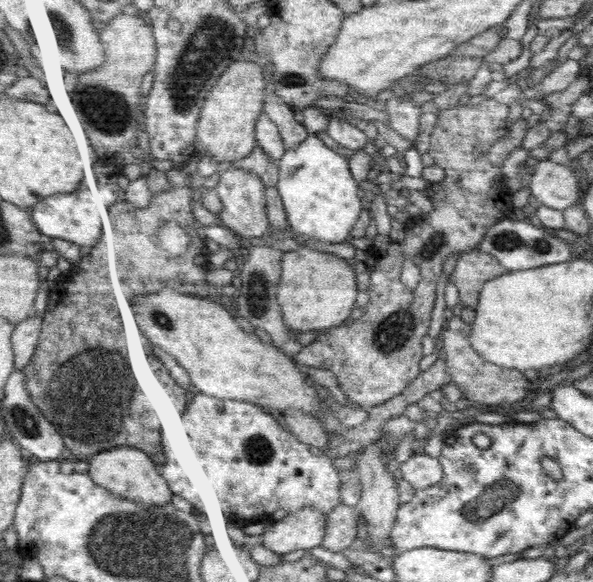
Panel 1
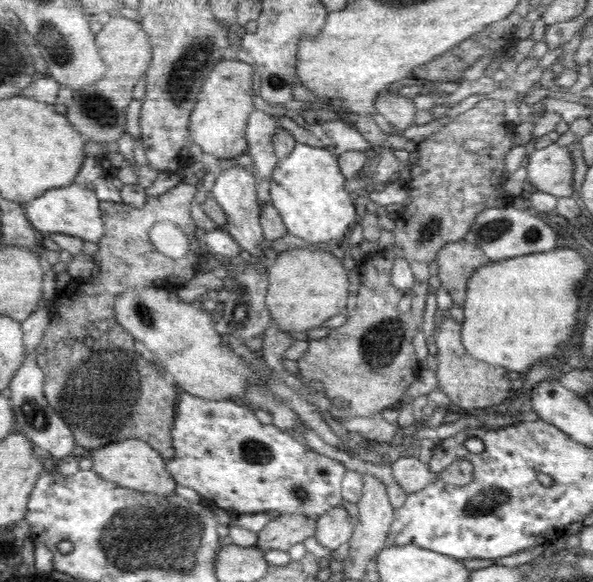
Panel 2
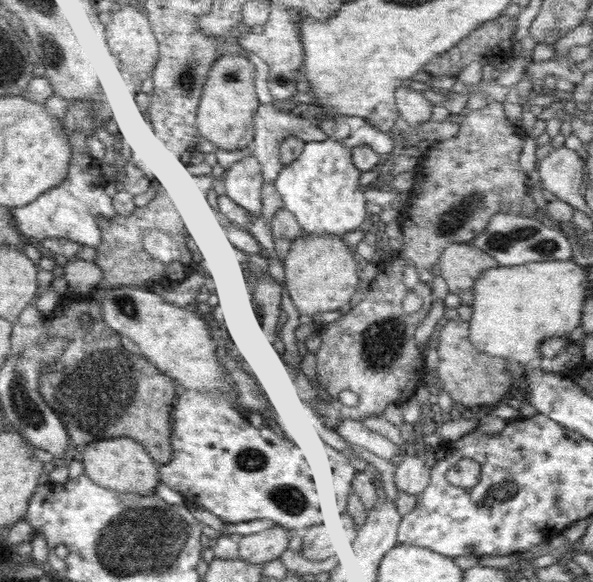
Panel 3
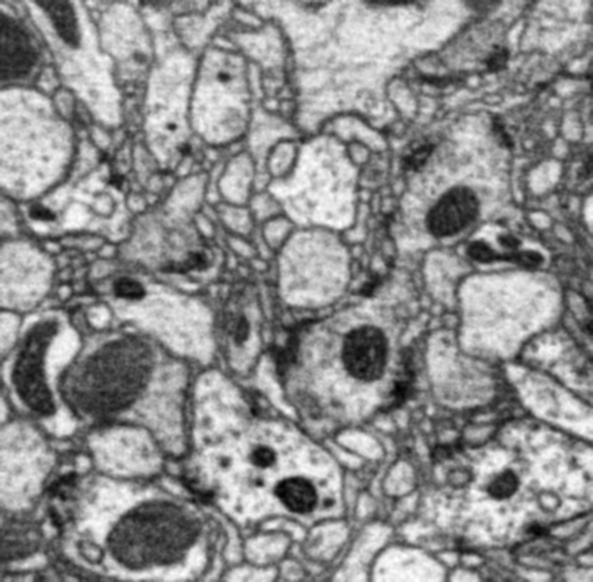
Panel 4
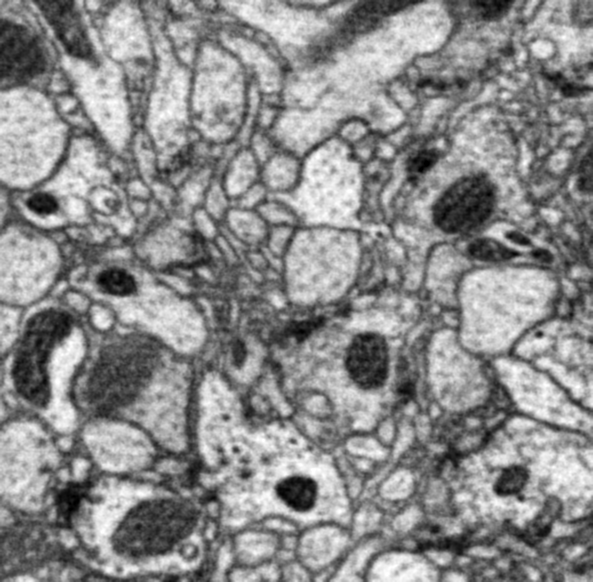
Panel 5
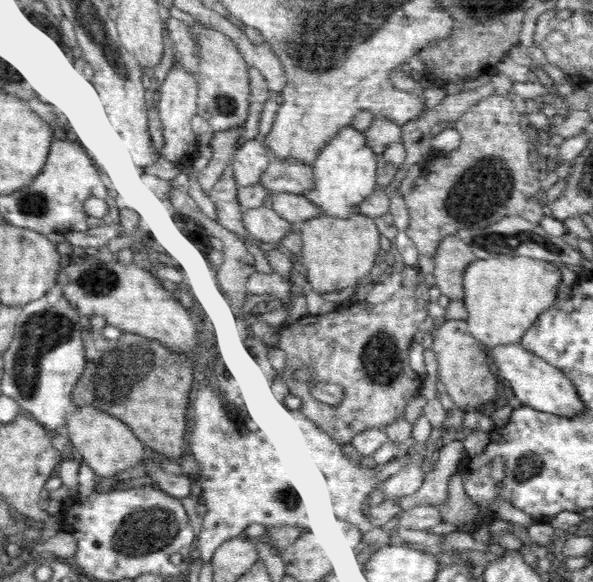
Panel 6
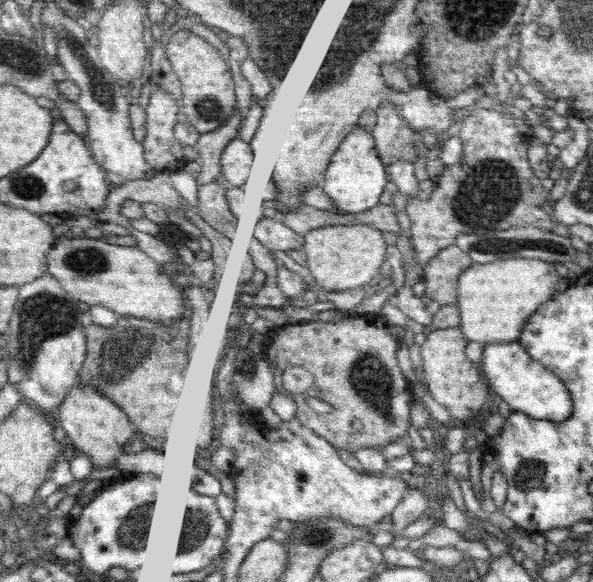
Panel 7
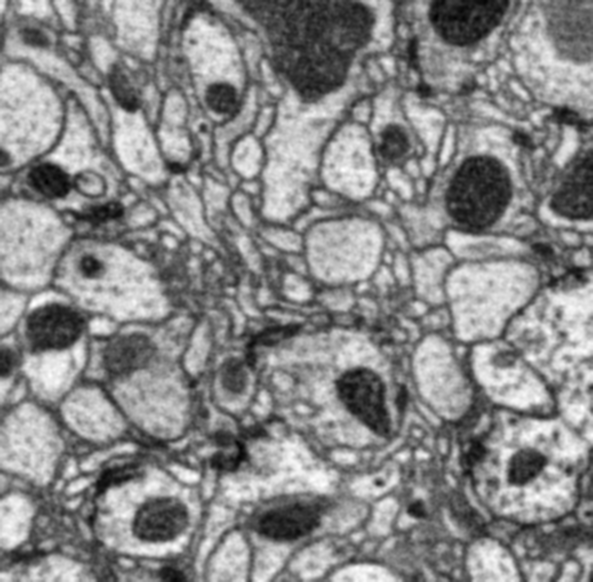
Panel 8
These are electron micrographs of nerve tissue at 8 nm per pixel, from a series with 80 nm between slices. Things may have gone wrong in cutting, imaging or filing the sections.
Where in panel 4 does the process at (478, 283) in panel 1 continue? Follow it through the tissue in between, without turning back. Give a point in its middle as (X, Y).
(443, 270)

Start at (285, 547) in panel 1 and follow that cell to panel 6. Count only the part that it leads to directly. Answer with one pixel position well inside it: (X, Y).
(235, 557)

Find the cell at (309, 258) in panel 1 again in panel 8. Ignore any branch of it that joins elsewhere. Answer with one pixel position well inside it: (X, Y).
(347, 250)

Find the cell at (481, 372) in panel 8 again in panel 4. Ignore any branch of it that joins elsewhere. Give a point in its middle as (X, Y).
(541, 396)

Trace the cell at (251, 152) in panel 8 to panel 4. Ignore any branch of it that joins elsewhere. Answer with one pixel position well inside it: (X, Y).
(235, 182)

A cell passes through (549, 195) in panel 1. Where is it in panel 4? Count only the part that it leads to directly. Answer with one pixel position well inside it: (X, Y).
(542, 179)

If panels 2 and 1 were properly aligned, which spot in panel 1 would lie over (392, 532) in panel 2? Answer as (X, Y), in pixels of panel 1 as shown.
(399, 534)

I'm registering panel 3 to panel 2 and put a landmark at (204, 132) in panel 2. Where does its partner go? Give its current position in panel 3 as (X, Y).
(210, 129)

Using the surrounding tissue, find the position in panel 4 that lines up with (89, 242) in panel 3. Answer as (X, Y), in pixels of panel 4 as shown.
(102, 240)

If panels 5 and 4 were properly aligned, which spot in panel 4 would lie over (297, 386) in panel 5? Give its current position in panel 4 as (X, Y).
(294, 382)

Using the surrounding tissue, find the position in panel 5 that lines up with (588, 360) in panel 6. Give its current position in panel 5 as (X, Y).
(579, 366)

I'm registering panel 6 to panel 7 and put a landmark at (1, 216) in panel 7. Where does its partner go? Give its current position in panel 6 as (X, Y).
(9, 232)

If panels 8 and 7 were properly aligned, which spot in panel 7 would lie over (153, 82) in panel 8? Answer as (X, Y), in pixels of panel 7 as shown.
(138, 95)

